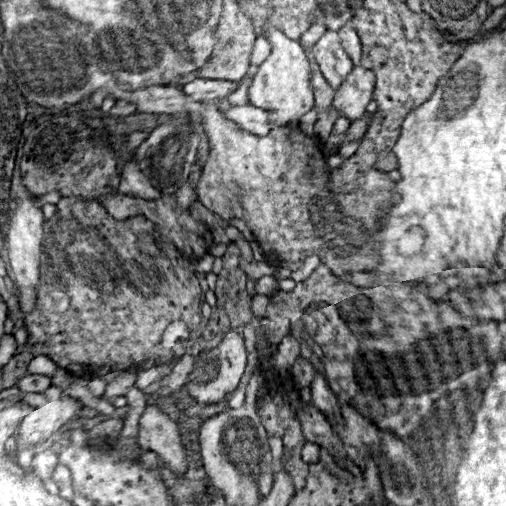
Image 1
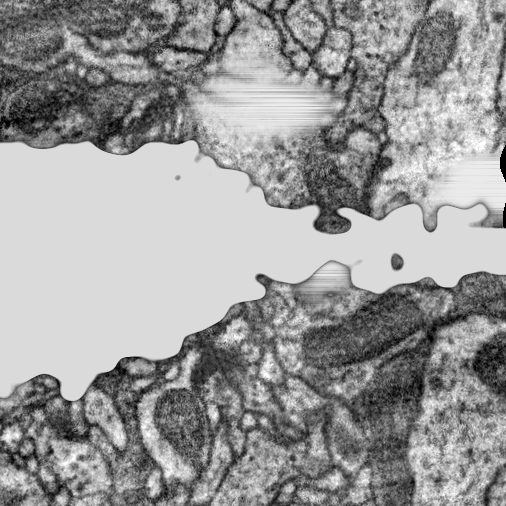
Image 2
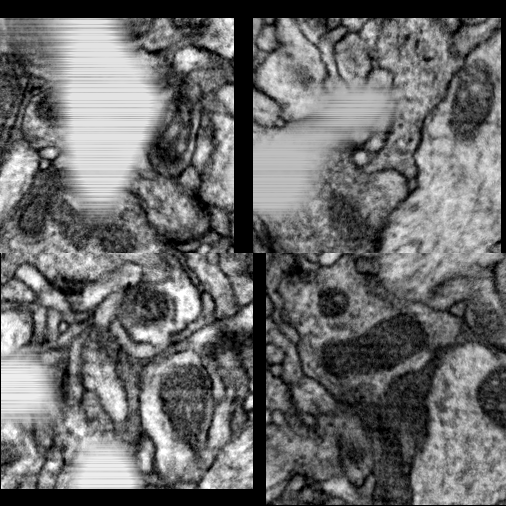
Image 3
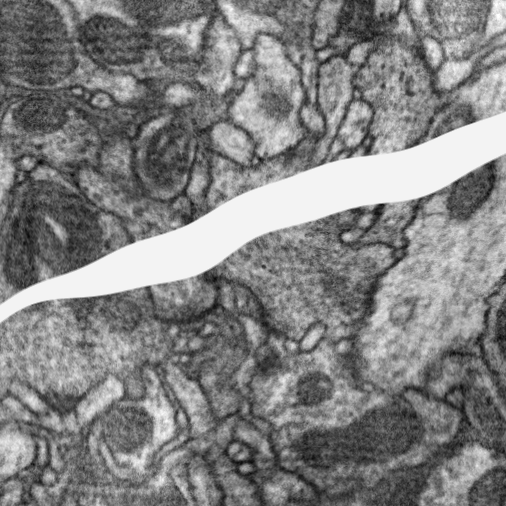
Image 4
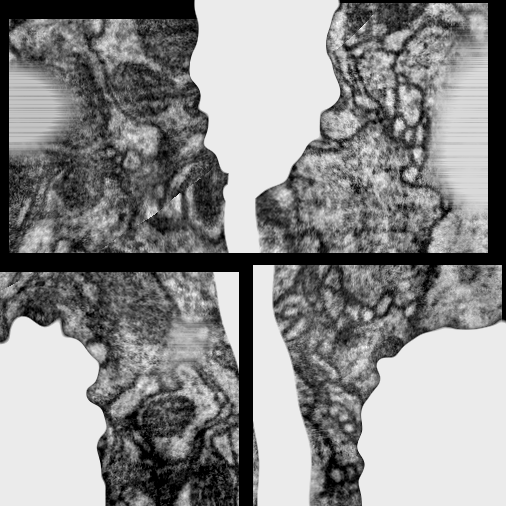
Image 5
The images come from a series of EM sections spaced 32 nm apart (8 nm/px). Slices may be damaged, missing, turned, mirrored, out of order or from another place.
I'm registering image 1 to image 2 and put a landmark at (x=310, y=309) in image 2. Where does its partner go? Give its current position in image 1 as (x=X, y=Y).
(x=356, y=328)

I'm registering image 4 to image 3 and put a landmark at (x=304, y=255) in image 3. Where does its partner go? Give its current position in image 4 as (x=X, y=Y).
(x=282, y=345)

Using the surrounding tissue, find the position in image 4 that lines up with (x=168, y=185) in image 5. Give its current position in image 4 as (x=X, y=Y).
(x=143, y=126)

